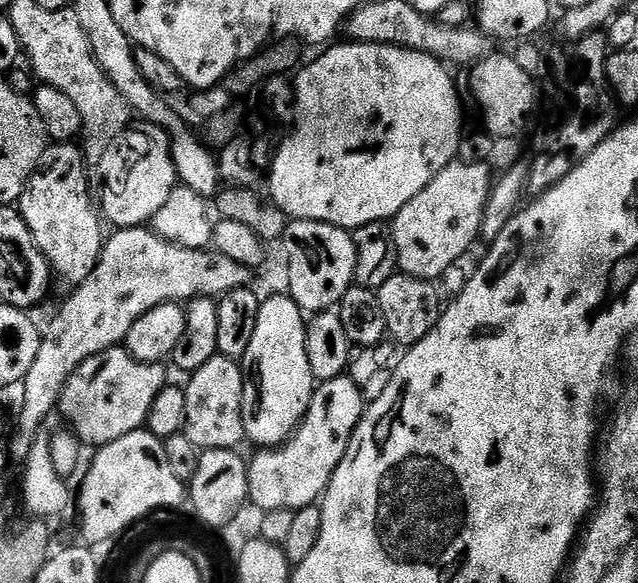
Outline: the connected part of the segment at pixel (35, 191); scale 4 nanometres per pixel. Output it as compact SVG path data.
M53 143L45 147L36 171L26 182L18 201L18 211L26 222L38 250L48 259L55 283L64 294L70 294L94 270L104 251L105 233L100 233L101 217L94 207L94 192L90 187L90 172L84 168L84 156L75 143Z

